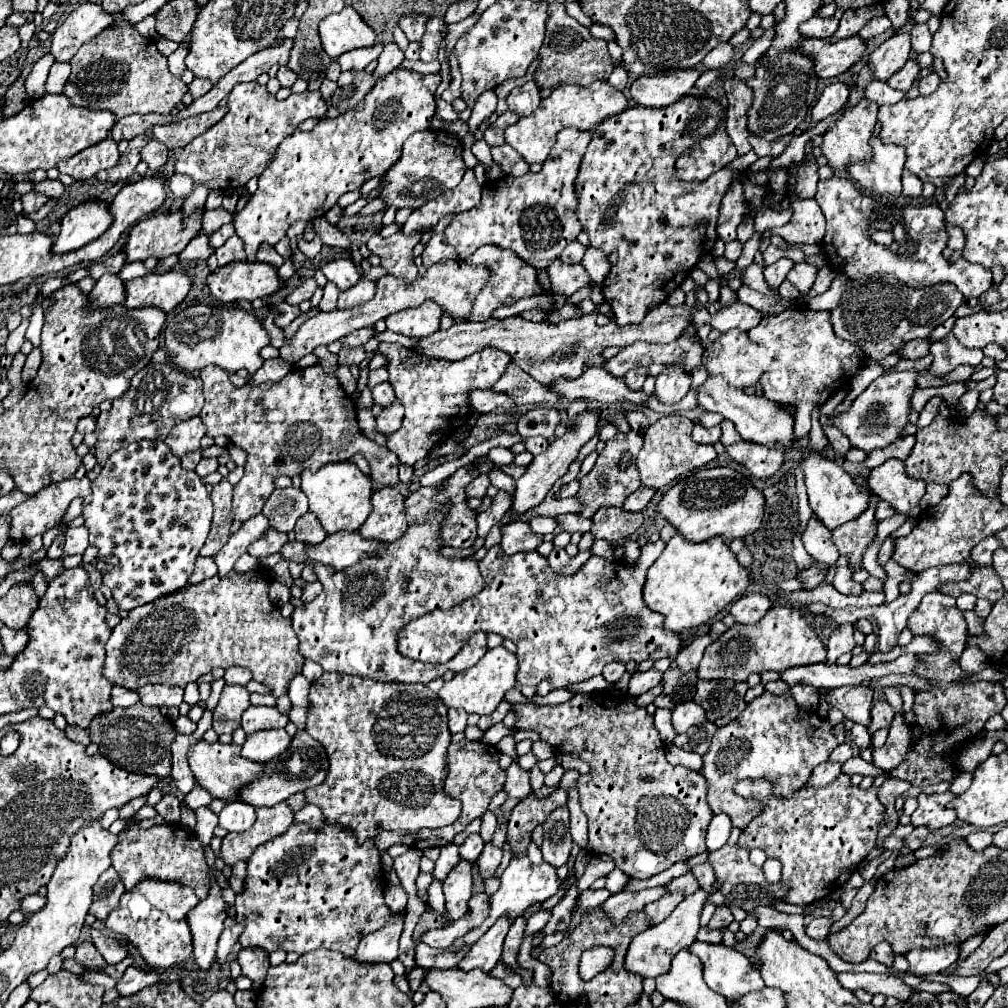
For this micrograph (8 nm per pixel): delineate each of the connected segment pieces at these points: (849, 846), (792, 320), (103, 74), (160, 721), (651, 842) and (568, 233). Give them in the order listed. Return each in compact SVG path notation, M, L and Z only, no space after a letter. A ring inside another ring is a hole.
M845 773L821 789L803 787L791 797L773 795L773 785L765 779L739 781L735 793L757 799L763 805L762 813L741 833L739 845L747 849L759 847L767 857L781 861L783 881L791 883L787 903L793 905L811 905L813 901L839 891L875 847L885 813L877 799L877 787L853 787Z
M795 307L793 311L763 317L763 321L749 331L749 337L753 343L761 345L759 349L769 361L759 381L763 387L763 397L797 409L797 437L805 437L809 433L811 411L841 389L859 371L865 359L857 345L851 345L833 333L827 311L811 311L807 307Z
M123 25L117 29L107 29L101 31L93 41L85 43L75 57L71 59L71 77L65 85L63 95L67 95L71 99L73 105L85 105L89 109L107 109L111 113L115 113L119 119L133 115L133 113L171 113L183 99L183 95L187 93L187 85L173 77L167 69L167 57L163 57L155 43L143 35L137 33L137 29Z
M141 701L133 707L115 707L109 713L99 713L93 717L89 725L89 737L93 743L99 745L99 753L109 759L113 765L141 775L155 775L155 777L167 777L171 773L171 741L175 737L173 723L159 713L159 707L147 707Z
M591 693L591 695L575 695L571 701L567 703L561 703L561 705L547 705L547 707L535 707L533 703L525 703L525 705L513 705L513 711L517 715L517 721L515 721L515 727L517 729L531 729L531 731L539 731L541 733L541 741L547 741L553 745L553 749L557 753L579 753L579 757L583 761L587 761L593 771L589 775L581 775L579 781L577 781L577 787L579 787L579 799L581 799L581 809L585 811L587 819L589 819L589 833L587 833L587 851L591 853L597 853L597 855L609 855L615 865L625 871L629 877L633 879L649 879L665 869L669 869L673 863L677 861L685 861L685 859L691 859L695 857L697 853L703 853L707 847L705 847L705 833L707 833L707 827L709 827L709 821L713 817L713 811L709 809L707 801L705 801L705 795L707 795L707 781L703 777L703 773L697 773L697 771L691 771L687 767L681 767L681 765L671 765L667 763L665 759L665 743L661 741L659 737L659 731L655 729L653 725L653 717L645 711L645 709L639 709L635 707L635 697L625 697L621 703L619 703L619 695L597 695L597 693ZM643 777L653 777L651 781L643 781Z
M563 129L549 153L551 159L543 163L539 173L527 173L523 177L507 175L497 181L487 181L483 185L481 205L455 215L445 229L447 243L455 247L459 257L473 255L481 245L497 245L515 251L535 269L545 269L581 231L581 223L575 215L577 195L573 183L589 141L591 133Z

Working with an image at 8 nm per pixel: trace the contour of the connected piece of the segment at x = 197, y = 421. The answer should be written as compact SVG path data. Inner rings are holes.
M193 417L189 421L177 423L169 431L169 437L165 439L165 443L177 457L183 457L191 451L199 451L199 441L203 435L205 435L205 425L201 417Z

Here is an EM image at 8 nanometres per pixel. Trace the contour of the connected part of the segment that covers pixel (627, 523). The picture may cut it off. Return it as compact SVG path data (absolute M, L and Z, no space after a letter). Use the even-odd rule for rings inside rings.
M619 507L599 509L593 515L591 535L595 539L605 539L607 543L615 543L631 537L643 523L643 513L629 513Z

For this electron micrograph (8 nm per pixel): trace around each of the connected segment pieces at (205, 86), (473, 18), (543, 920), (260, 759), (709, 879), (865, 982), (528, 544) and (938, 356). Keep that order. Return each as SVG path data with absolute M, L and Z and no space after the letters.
M193 79L193 83L189 85L189 93L191 93L193 97L201 97L201 95L205 95L205 93L207 93L211 87L213 87L213 83L211 83L211 81Z
M471 13L471 15L465 17L463 21L449 25L449 33L447 33L447 55L449 55L449 51L455 47L455 41L457 41L469 27L473 27L477 21L479 21L479 13Z
M537 911L535 915L531 915L531 917L527 919L527 927L525 927L525 937L529 937L529 935L533 935L533 933L541 931L541 929L543 929L543 927L547 925L549 917L551 917L551 911Z
M285 729L251 733L251 735L247 735L247 739L241 747L241 755L255 763L265 763L265 761L271 761L273 757L281 755L289 747L289 743L291 743L291 737L285 733Z
M709 863L695 865L695 867L691 869L691 873L697 877L697 881L699 881L699 885L701 885L703 889L709 889L709 887L713 885L713 881L715 881L715 873L713 873L713 867L711 867Z
M839 973L839 983L845 989L865 989L869 993L881 993L885 997L895 997L901 1003L913 995L913 989L893 975L873 975L873 973Z
M513 521L501 527L501 549L505 555L535 551L541 543L543 543L543 537L533 533L529 525L523 521Z
M951 333L947 335L947 337L943 337L941 341L935 341L933 345L931 345L931 355L935 357L933 359L933 365L931 365L931 369L929 369L929 373L931 375L945 375L945 373L949 373L949 371L953 371L955 367L959 367L959 365L979 365L984 358L984 353L980 348L969 349L967 347L963 347Z

